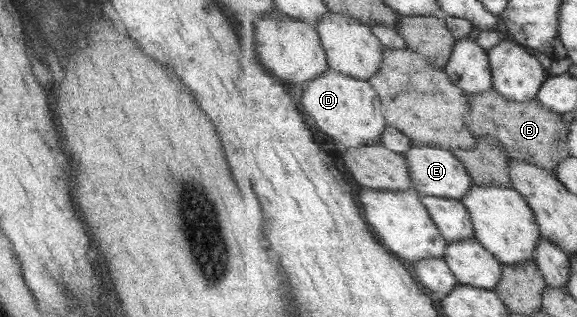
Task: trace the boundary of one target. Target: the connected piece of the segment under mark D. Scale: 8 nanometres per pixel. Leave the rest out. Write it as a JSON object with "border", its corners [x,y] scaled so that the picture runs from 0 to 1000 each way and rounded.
{"border":[[[574,215],[536,256],[525,287],[522,328],[536,369],[544,372],[553,407],[577,435],[588,479],[657,451],[667,401],[674,397],[666,331],[648,271],[638,252],[605,243]]]}

